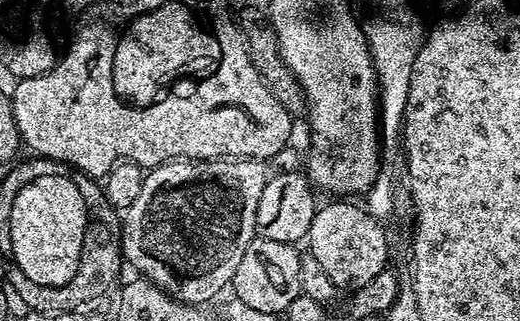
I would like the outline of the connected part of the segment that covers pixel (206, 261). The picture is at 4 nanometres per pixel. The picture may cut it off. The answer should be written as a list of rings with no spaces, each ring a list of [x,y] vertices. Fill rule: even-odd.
[[[200,159],[171,161],[147,170],[140,195],[124,211],[122,219],[122,257],[135,267],[143,279],[155,283],[172,299],[181,303],[206,305],[234,281],[236,265],[244,249],[256,238],[256,205],[268,178],[257,159]]]

